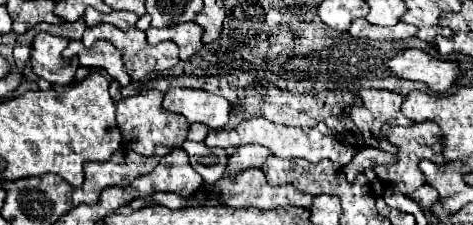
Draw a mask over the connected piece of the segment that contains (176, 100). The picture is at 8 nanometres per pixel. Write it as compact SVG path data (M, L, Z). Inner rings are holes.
M171 88L163 100L165 110L183 114L189 122L203 122L213 130L221 130L229 122L229 102L205 90Z

